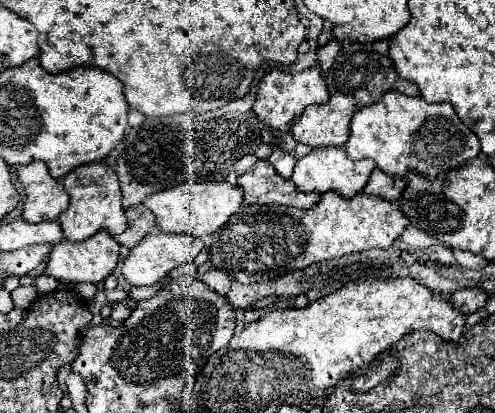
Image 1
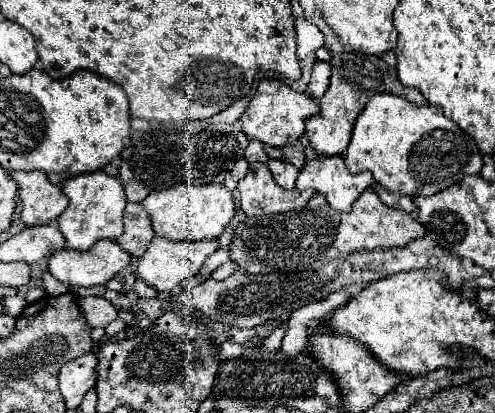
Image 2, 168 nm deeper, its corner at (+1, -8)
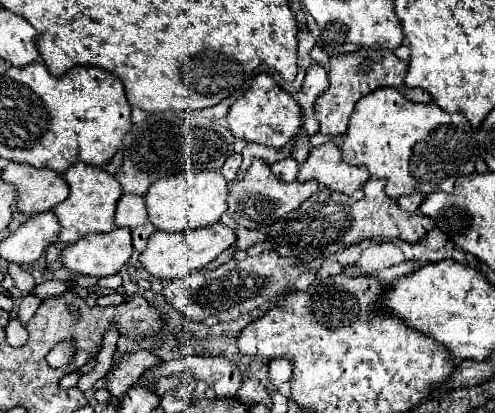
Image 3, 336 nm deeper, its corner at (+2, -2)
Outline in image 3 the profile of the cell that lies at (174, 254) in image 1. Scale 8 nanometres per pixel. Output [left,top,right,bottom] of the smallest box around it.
[139,222,237,280]

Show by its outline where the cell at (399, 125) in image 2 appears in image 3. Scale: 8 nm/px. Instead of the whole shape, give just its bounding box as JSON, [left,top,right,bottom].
[341,88,477,198]

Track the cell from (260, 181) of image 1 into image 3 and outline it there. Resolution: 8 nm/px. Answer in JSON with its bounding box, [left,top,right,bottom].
[227,158,319,230]

